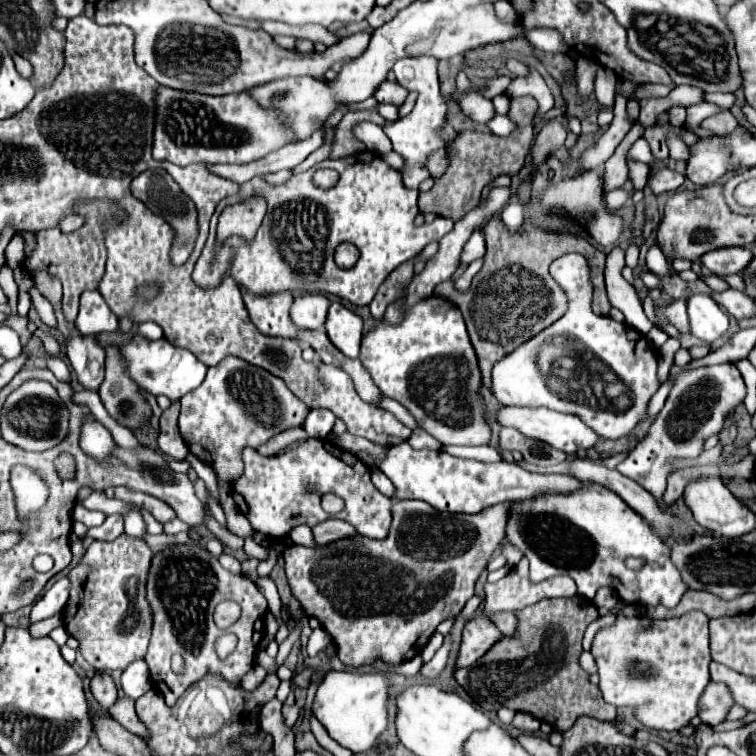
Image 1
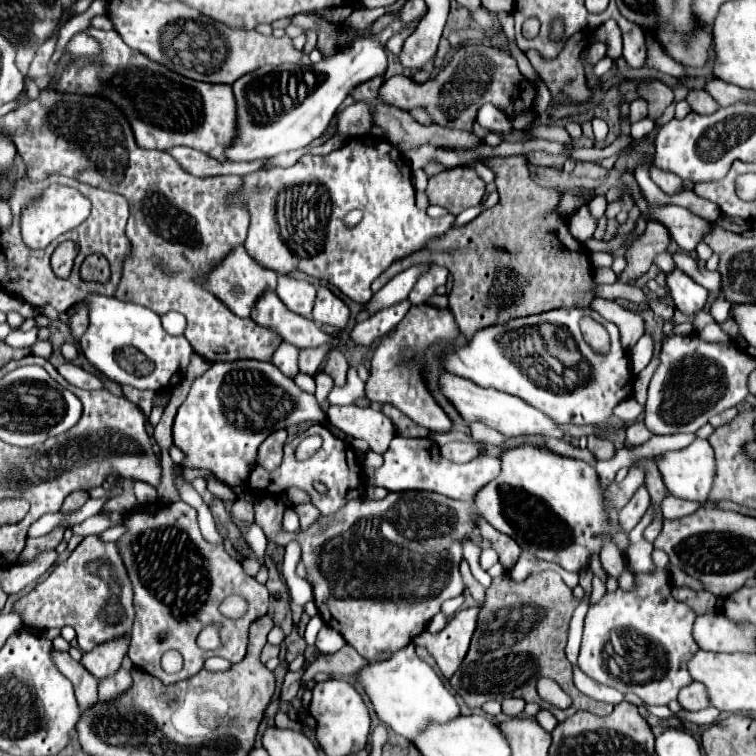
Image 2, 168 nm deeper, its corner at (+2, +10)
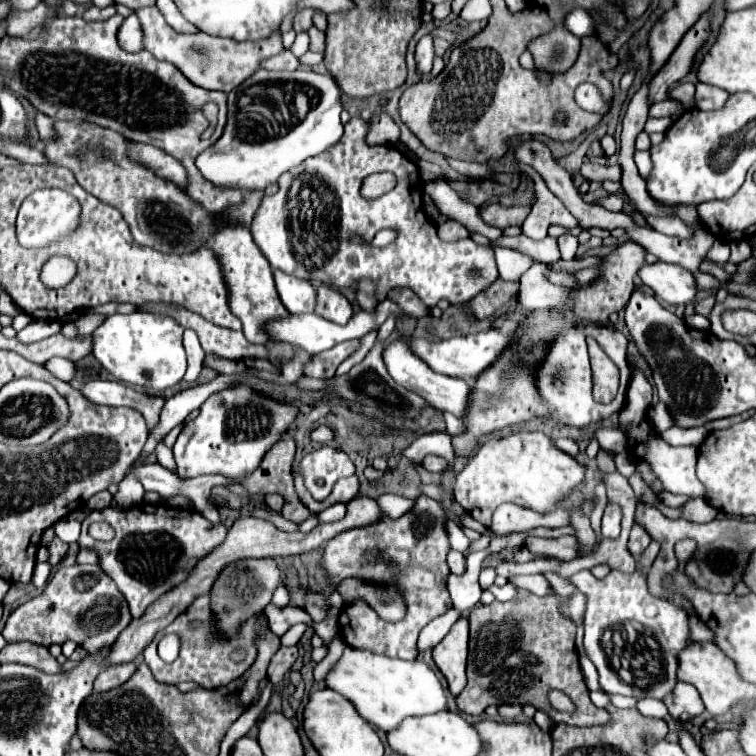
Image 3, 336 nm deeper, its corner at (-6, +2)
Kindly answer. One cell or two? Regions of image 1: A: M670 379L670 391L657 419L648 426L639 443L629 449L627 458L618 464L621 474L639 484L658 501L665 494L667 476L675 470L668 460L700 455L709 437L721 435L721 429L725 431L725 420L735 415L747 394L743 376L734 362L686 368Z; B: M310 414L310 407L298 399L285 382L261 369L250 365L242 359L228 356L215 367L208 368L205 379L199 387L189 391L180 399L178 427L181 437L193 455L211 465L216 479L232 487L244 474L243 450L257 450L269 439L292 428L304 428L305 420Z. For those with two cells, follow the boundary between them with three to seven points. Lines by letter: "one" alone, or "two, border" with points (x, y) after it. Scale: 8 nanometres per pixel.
A: one
B: one

